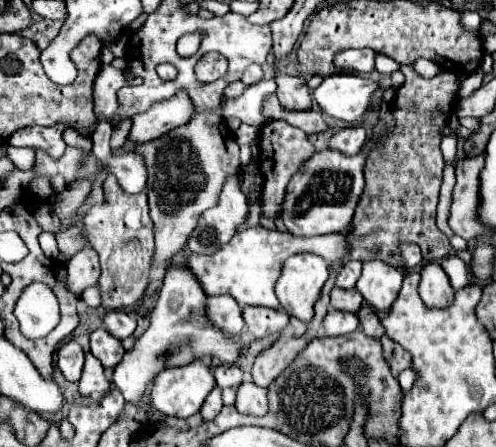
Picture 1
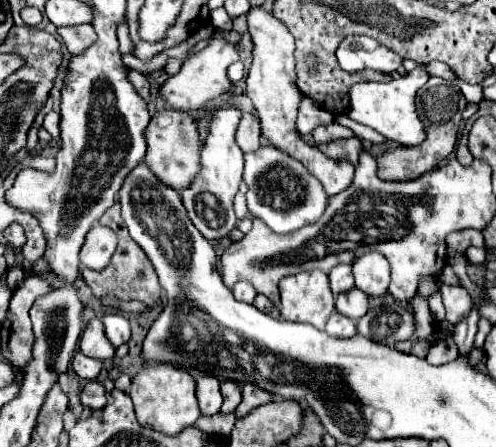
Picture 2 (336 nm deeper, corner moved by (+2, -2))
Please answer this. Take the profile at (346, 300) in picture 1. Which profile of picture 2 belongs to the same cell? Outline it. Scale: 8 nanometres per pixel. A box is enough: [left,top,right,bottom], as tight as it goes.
[336,290,368,320]

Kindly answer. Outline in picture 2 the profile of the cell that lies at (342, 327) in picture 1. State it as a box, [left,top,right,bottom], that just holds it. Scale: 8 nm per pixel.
[326,312,356,338]

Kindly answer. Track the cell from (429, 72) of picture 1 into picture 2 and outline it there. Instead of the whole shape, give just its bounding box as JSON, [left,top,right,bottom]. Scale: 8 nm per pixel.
[348,66,428,146]

